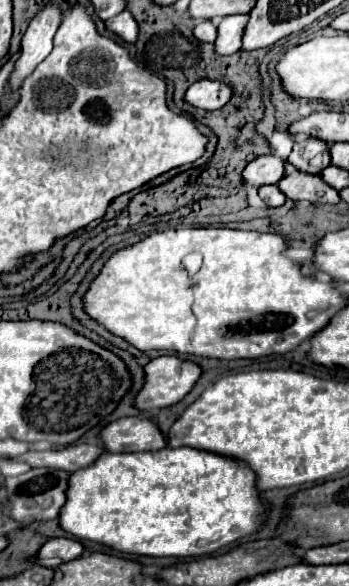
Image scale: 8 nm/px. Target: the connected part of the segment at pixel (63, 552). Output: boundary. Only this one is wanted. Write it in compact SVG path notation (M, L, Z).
M55 537L55 539L49 539L49 543L45 543L41 547L35 561L45 565L45 567L59 567L59 565L63 565L63 563L75 559L75 557L81 557L85 551L87 549L77 539Z

